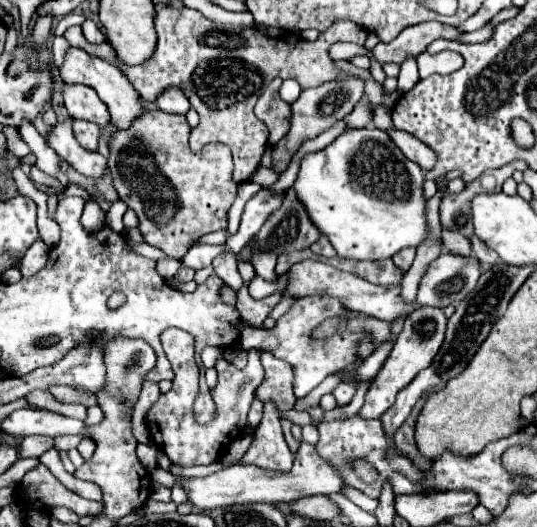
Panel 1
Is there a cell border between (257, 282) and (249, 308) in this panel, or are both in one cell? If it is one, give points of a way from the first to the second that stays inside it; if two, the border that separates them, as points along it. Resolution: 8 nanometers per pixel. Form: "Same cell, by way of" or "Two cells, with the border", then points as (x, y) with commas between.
Two cells, with the border (247, 286), (249, 294), (254, 299), (257, 300), (266, 298), (267, 296), (270, 296), (272, 293), (278, 292), (279, 290), (284, 291)

